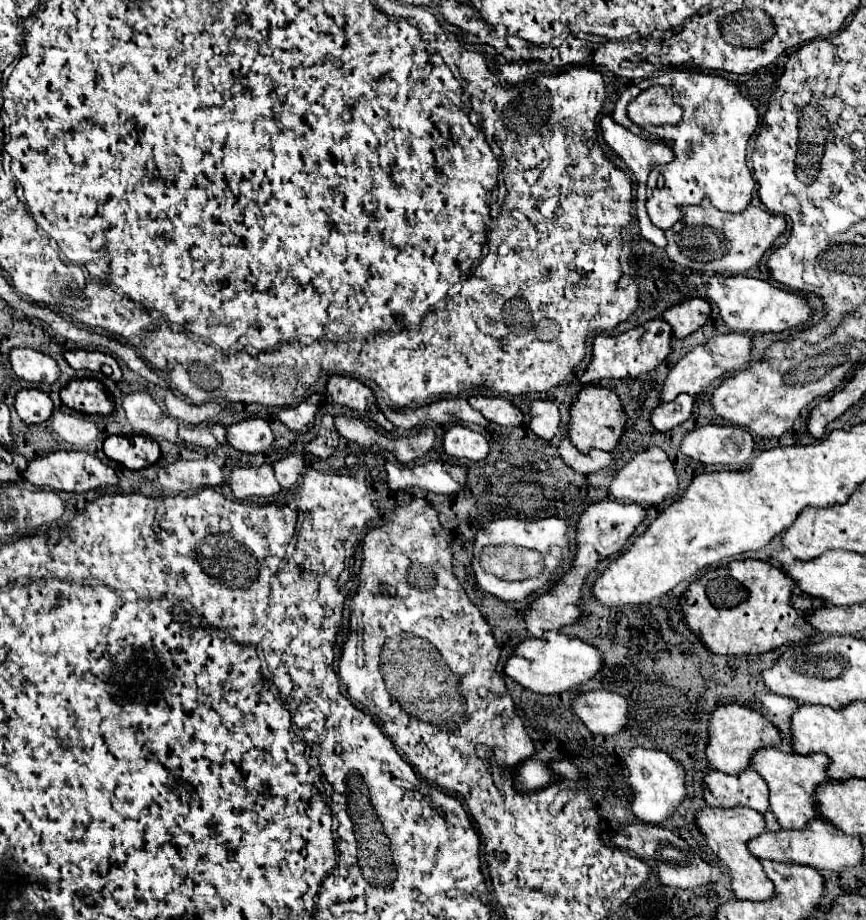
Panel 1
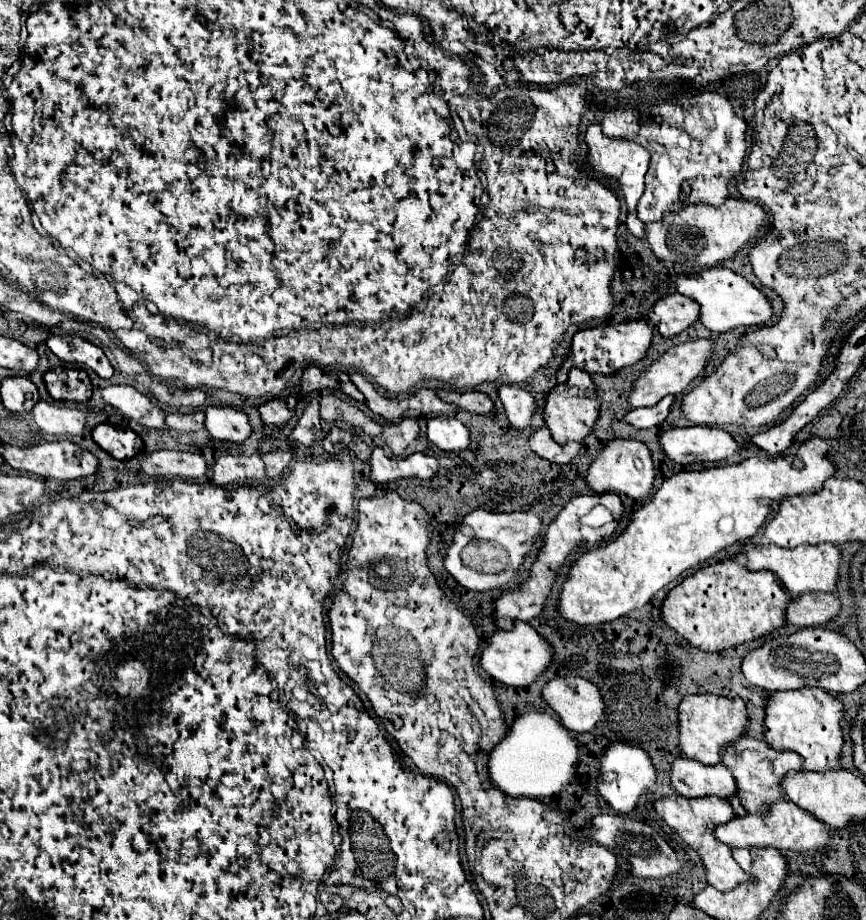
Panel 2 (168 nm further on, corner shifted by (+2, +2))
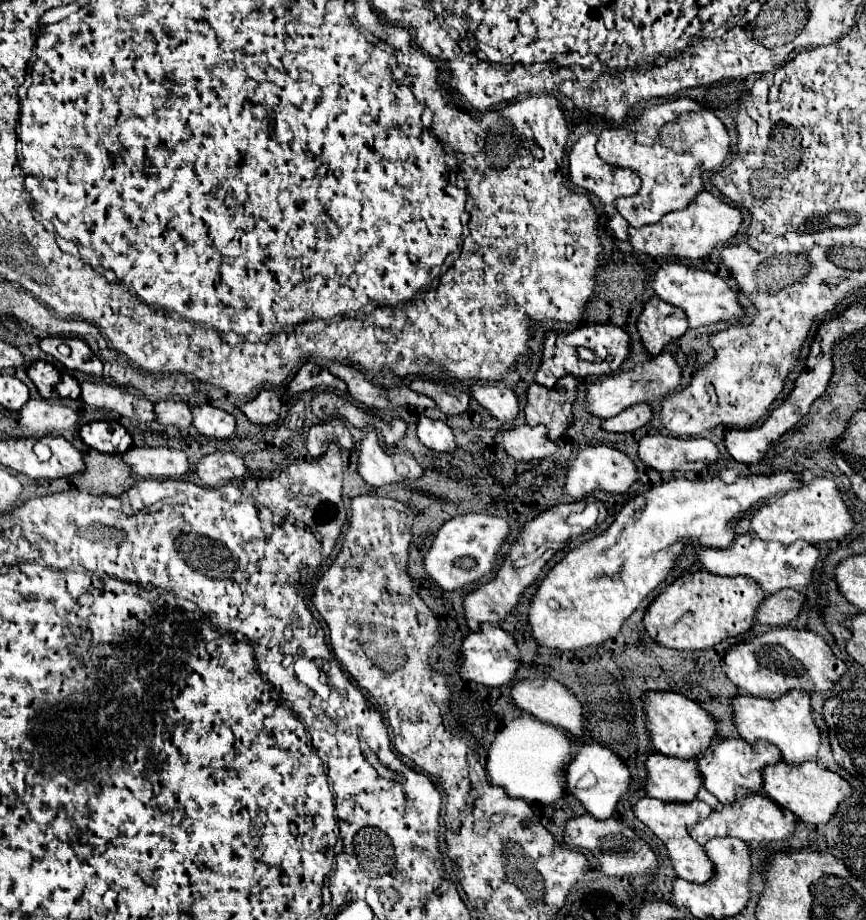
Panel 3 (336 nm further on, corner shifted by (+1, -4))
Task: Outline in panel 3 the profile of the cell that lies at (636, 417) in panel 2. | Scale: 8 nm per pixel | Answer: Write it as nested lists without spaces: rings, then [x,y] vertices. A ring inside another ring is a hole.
[[[636,403],[628,409],[624,409],[620,415],[614,415],[610,419],[602,421],[602,429],[604,431],[612,431],[612,433],[632,433],[640,427],[644,427],[652,417],[652,407],[648,403]]]

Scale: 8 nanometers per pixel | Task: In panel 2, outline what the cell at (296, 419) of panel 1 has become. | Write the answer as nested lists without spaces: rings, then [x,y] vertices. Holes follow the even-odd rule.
[[[293,397],[267,401],[265,405],[259,407],[263,423],[271,423],[271,425],[285,425],[285,423],[289,423],[289,419],[295,413],[295,403],[297,401]]]

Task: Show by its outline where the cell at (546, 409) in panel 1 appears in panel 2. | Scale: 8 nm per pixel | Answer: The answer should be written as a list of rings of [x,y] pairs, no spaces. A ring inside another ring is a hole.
[[[501,385],[499,387],[499,397],[505,405],[509,423],[517,429],[527,429],[533,423],[533,415],[535,415],[535,399],[521,389],[519,385]]]

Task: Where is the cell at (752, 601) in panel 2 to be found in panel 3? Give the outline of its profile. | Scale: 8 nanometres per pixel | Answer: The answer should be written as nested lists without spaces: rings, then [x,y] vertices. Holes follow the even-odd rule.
[[[696,571],[696,573],[682,573],[672,585],[668,585],[646,609],[644,613],[644,627],[652,641],[656,641],[662,647],[678,649],[678,651],[698,651],[718,645],[720,641],[726,641],[728,637],[736,637],[744,631],[748,631],[754,625],[754,615],[764,601],[764,593],[750,577],[722,577],[708,571]]]

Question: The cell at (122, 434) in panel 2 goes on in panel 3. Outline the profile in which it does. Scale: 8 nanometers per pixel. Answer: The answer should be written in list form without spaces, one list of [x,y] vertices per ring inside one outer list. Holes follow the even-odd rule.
[[[92,421],[80,427],[80,439],[100,453],[122,453],[132,447],[132,437],[118,421]]]

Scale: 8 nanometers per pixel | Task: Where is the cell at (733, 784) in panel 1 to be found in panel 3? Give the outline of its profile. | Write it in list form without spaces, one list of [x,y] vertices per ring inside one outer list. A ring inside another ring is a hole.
[[[650,753],[646,757],[646,795],[660,801],[680,801],[690,803],[696,799],[702,779],[696,769],[694,759],[676,759],[660,753]]]

